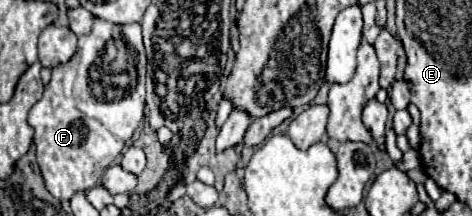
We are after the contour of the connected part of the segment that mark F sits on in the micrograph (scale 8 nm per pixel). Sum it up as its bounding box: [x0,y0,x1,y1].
[28,16,146,200]

